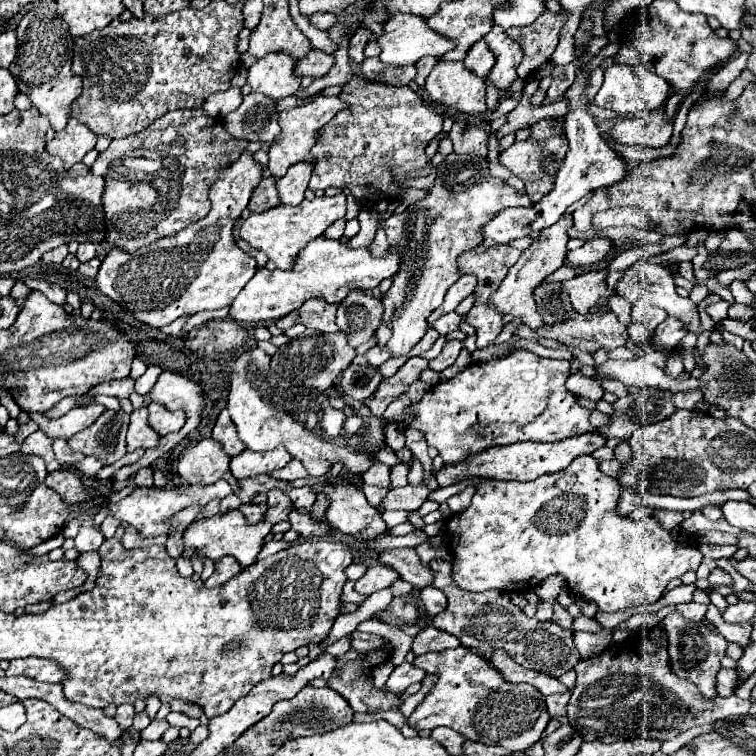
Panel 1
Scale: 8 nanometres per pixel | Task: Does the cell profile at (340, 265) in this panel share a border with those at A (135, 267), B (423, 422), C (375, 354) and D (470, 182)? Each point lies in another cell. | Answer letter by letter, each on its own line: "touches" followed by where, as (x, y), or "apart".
A: touches (244, 285)
B: apart
C: apart
D: touches (393, 252)

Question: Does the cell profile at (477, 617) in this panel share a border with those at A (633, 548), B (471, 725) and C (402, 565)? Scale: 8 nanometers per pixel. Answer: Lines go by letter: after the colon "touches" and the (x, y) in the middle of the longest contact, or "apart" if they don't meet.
A: touches (472, 590)
B: touches (472, 650)
C: touches (432, 576)

